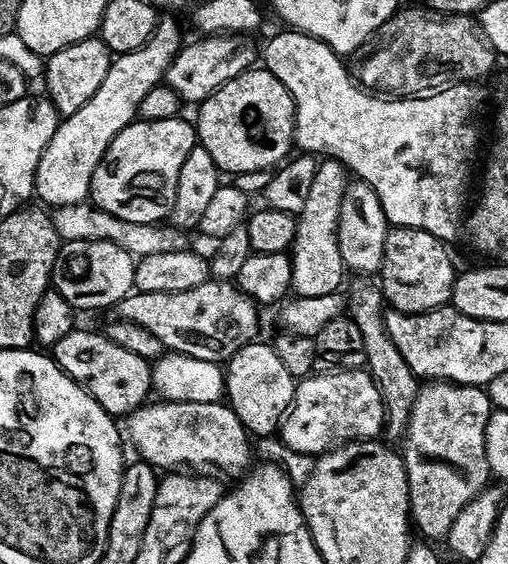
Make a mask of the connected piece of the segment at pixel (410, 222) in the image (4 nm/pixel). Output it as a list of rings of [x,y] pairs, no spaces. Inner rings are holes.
[[[282,29],[282,32],[279,35],[274,35],[271,37],[270,40],[267,41],[263,47],[260,47],[260,59],[263,59],[265,70],[271,71],[275,77],[279,81],[282,82],[284,85],[284,89],[288,89],[288,93],[294,99],[294,141],[295,144],[303,152],[306,153],[313,153],[315,156],[318,157],[325,157],[328,159],[338,159],[343,165],[346,167],[347,172],[351,176],[357,177],[361,182],[366,183],[371,187],[372,190],[376,193],[376,197],[380,197],[380,205],[384,209],[384,213],[386,214],[386,222],[389,224],[390,227],[411,227],[412,229],[424,229],[428,233],[432,233],[437,239],[441,239],[443,241],[451,241],[450,239],[454,239],[457,237],[458,234],[463,234],[464,231],[464,216],[467,214],[468,211],[468,203],[466,207],[466,194],[470,191],[470,162],[474,159],[474,154],[478,151],[478,127],[474,124],[474,118],[478,115],[478,110],[482,107],[482,91],[480,88],[481,86],[475,85],[473,82],[469,83],[452,83],[449,87],[446,88],[445,91],[435,91],[433,95],[423,95],[421,97],[383,97],[381,94],[378,93],[371,93],[369,90],[363,89],[359,84],[356,82],[355,76],[353,74],[350,75],[346,72],[346,67],[344,64],[343,56],[337,55],[332,48],[330,48],[324,41],[320,41],[316,37],[312,37],[311,35],[306,35],[302,31],[296,31],[293,29]]]

